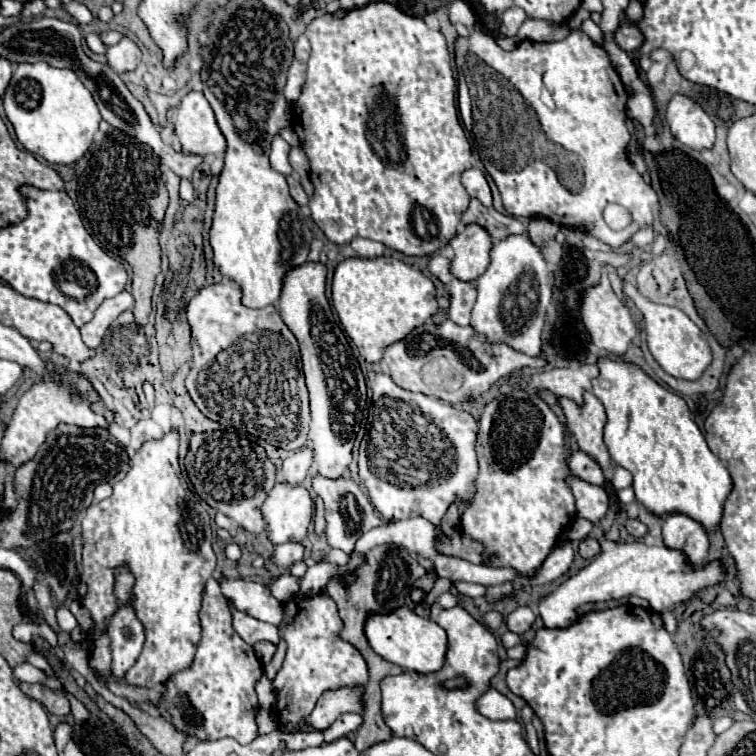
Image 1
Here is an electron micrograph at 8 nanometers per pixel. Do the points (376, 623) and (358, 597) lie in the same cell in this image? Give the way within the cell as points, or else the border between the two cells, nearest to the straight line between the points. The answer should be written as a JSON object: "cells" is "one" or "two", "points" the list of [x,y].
{"cells":"two","points":[[389,661],[379,656],[369,646],[364,633],[364,623],[371,612],[386,614],[395,610],[395,608],[405,605]]}

